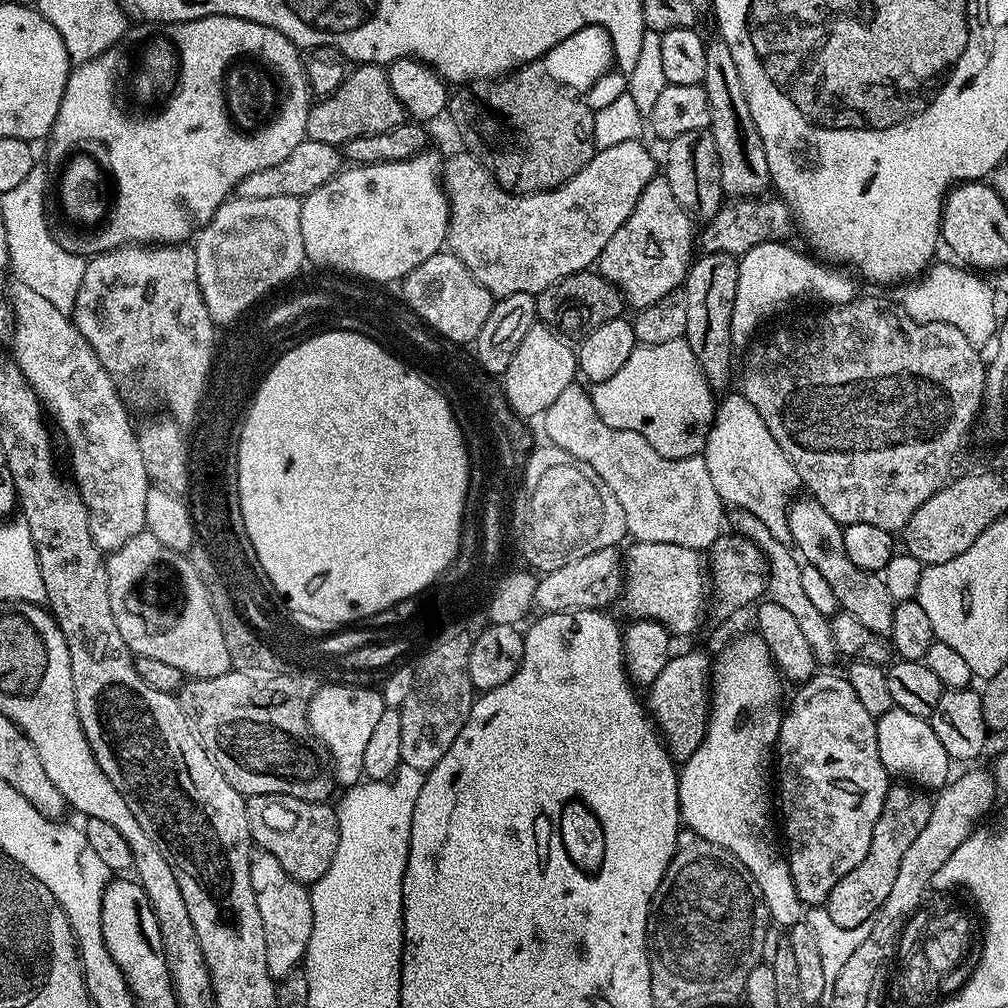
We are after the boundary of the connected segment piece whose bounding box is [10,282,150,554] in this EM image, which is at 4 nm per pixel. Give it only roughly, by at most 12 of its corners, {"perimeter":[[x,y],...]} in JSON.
{"perimeter":[[13,283],[12,352],[72,454],[100,551],[145,531],[150,481],[112,375]]}

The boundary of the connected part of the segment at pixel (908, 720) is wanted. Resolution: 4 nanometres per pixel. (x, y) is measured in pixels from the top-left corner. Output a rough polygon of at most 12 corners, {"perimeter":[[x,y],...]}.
{"perimeter":[[894,706],[877,719],[889,775],[926,790],[952,761],[925,717]]}

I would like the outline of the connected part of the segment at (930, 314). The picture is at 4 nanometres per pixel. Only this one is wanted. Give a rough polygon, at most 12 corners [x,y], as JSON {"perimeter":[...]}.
{"perimeter":[[933,263],[902,306],[918,322],[958,326],[983,346],[998,327],[983,275]]}

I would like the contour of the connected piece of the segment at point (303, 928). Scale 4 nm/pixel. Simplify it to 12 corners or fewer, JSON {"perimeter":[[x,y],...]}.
{"perimeter":[[252,853],[266,966],[299,969],[314,926],[310,891],[274,854]]}

